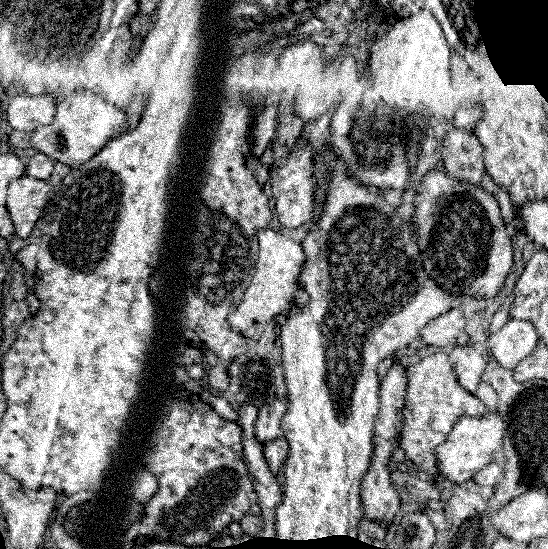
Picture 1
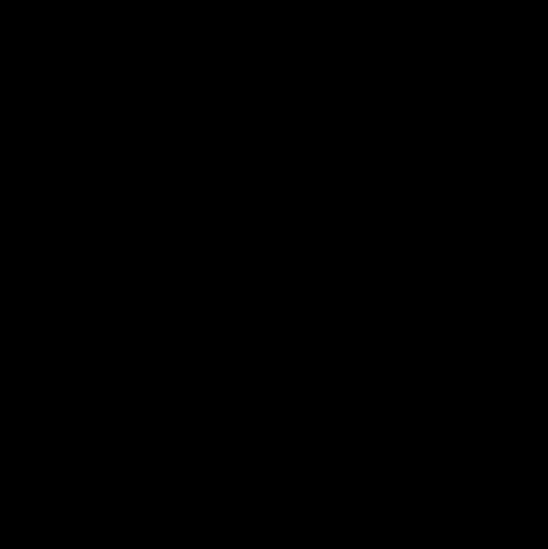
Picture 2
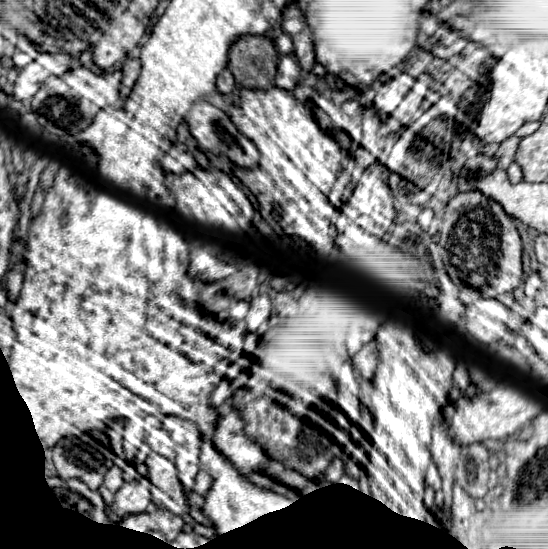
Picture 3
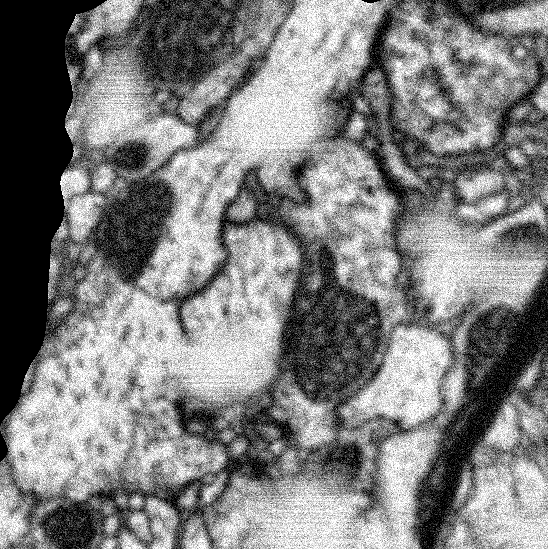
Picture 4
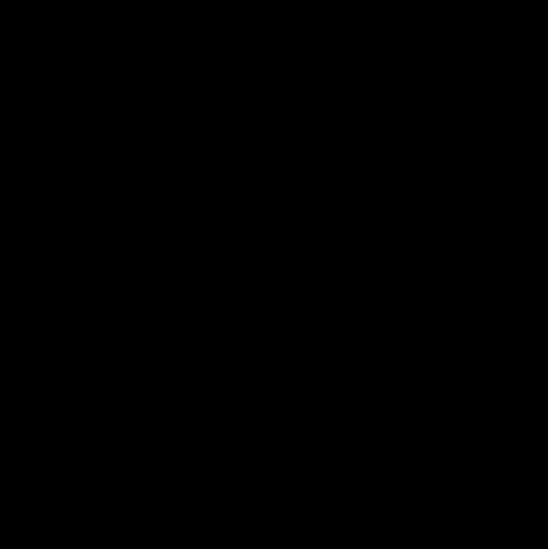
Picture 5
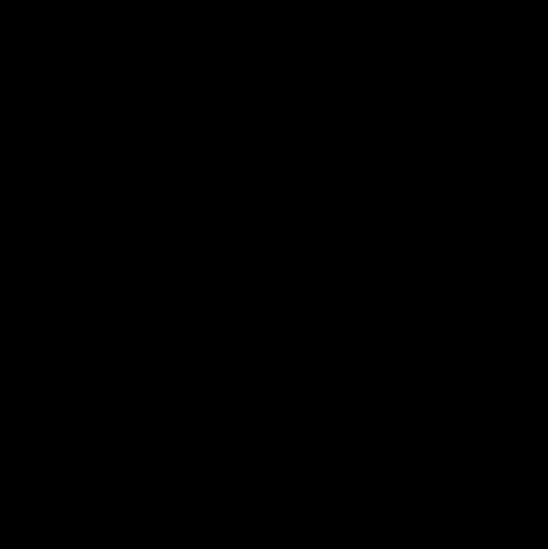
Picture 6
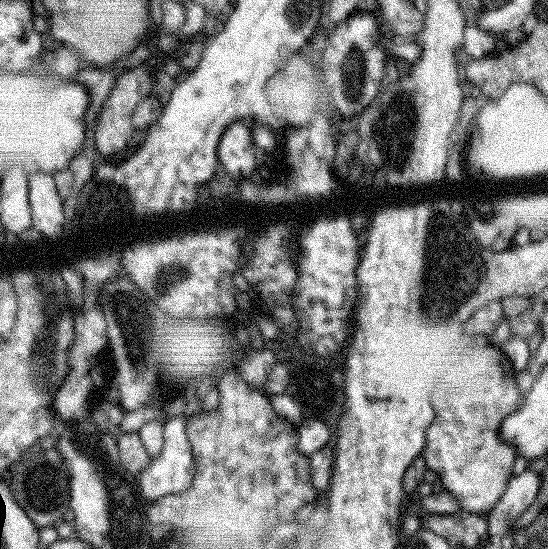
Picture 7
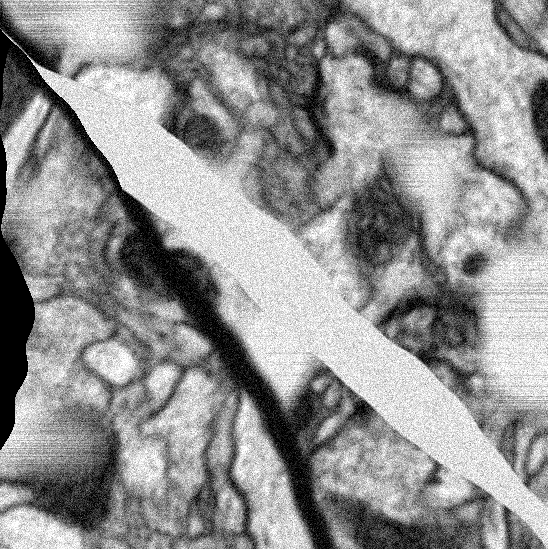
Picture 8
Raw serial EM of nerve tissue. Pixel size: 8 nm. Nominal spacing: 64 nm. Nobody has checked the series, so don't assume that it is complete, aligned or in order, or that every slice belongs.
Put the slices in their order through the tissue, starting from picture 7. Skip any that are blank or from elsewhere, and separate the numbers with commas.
7, 8, 1, 4, 3

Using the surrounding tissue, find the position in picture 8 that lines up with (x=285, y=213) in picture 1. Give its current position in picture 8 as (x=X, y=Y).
(x=302, y=198)

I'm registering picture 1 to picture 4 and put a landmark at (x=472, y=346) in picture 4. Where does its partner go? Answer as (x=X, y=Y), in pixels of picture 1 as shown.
(x=332, y=251)

